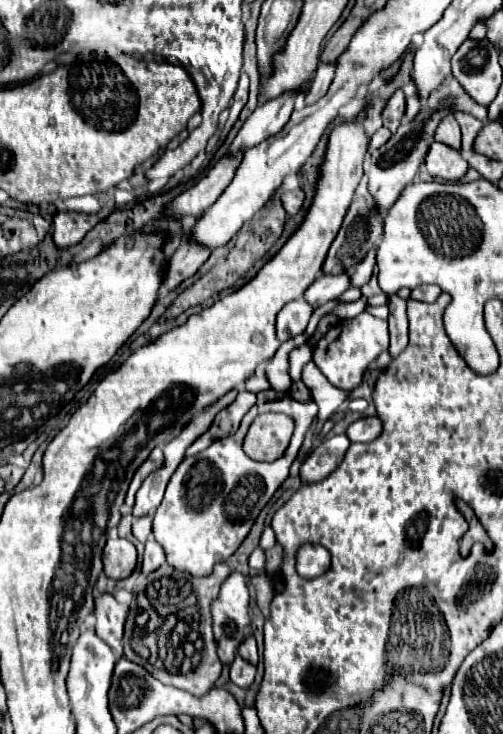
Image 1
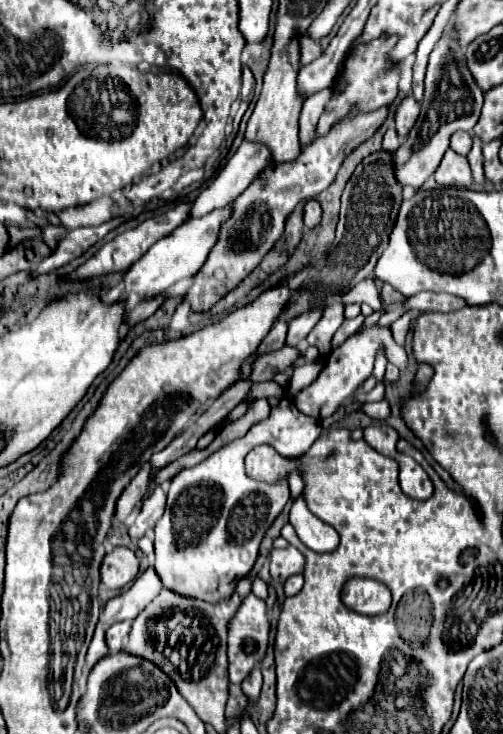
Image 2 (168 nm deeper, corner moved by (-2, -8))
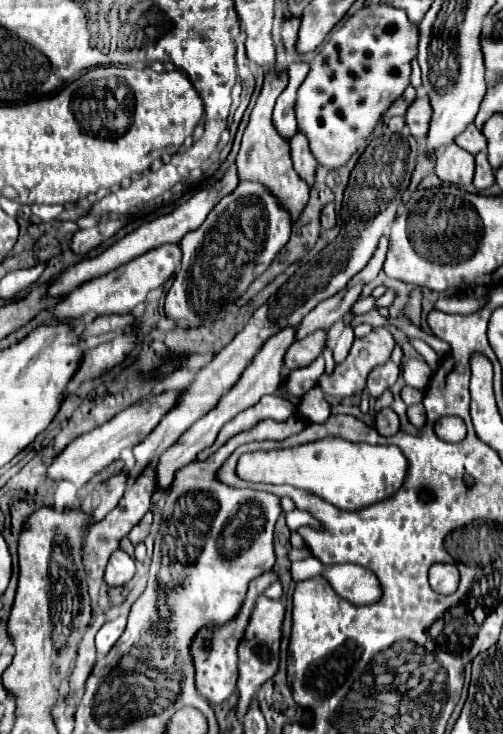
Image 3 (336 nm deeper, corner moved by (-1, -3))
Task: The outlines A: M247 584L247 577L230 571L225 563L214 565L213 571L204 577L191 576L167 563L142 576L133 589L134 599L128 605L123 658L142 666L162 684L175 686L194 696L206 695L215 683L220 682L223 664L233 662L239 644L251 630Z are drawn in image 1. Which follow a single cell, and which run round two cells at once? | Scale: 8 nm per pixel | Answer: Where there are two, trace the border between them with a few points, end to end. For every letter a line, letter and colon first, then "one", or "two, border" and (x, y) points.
A: two, border (231, 571), (221, 582), (209, 605), (212, 640), (216, 645), (216, 655), (223, 663)

